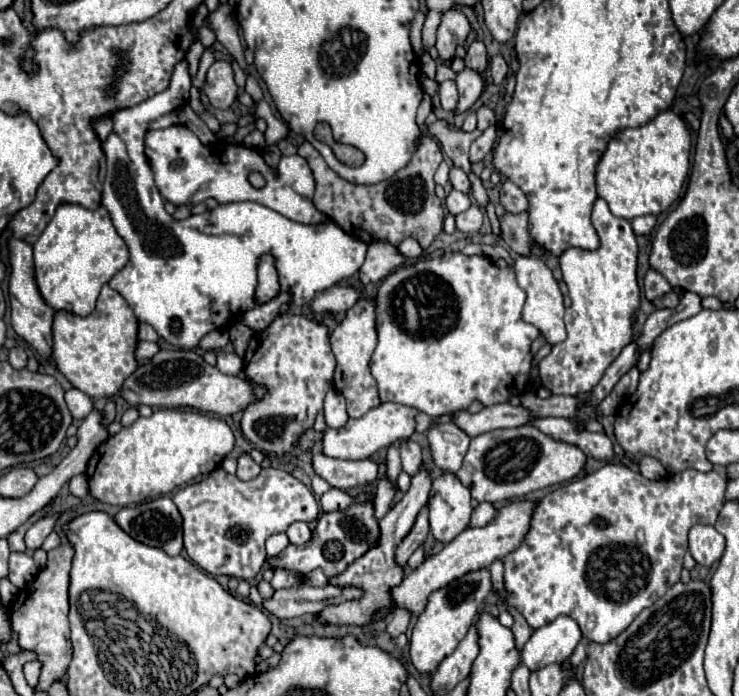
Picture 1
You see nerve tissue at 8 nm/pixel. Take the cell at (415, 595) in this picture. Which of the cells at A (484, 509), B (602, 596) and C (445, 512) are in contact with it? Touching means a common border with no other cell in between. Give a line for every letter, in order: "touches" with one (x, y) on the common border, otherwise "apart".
A: touches (488, 522)
B: touches (526, 532)
C: touches (457, 535)

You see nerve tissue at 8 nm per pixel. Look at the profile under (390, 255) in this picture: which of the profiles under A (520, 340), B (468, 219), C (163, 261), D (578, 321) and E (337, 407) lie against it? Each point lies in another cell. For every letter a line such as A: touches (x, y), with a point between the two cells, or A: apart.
A: touches (392, 271)
B: apart
C: touches (364, 260)
D: apart
E: apart

